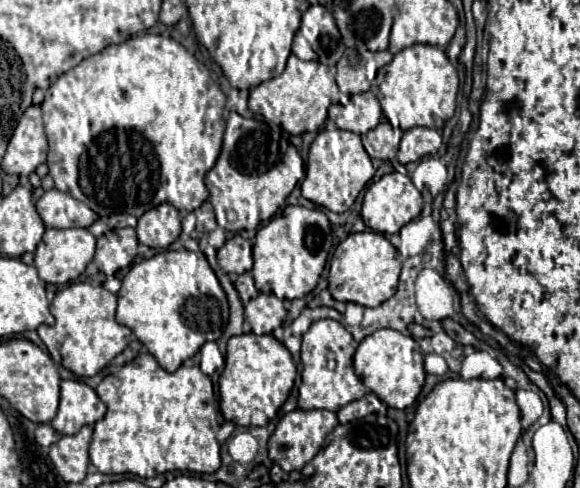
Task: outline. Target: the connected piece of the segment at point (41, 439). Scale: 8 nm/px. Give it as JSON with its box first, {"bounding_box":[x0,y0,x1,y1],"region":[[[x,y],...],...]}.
{"bounding_box":[35,424,59,448],"region":[[[39,424],[35,430],[35,440],[39,446],[49,448],[51,444],[55,444],[59,440],[59,434],[49,426],[49,424]]]}

